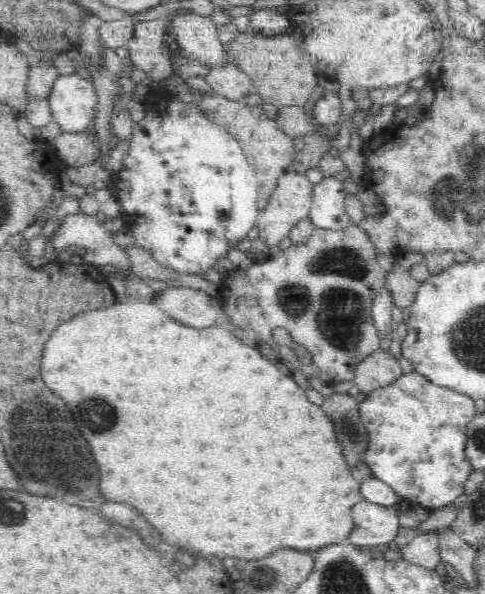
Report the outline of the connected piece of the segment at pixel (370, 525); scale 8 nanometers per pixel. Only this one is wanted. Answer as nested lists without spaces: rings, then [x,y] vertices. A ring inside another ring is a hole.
[[[364,499],[351,510],[355,521],[348,542],[363,549],[387,546],[396,539],[401,528],[397,511],[392,507],[374,504]]]

